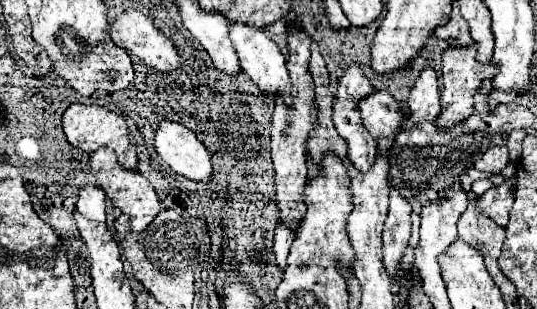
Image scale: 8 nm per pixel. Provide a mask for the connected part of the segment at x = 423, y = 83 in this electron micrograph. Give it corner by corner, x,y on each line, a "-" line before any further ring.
426,65
416,79
410,99
408,99
408,111
410,121
434,121
440,113
440,87
438,87
438,75
436,71

